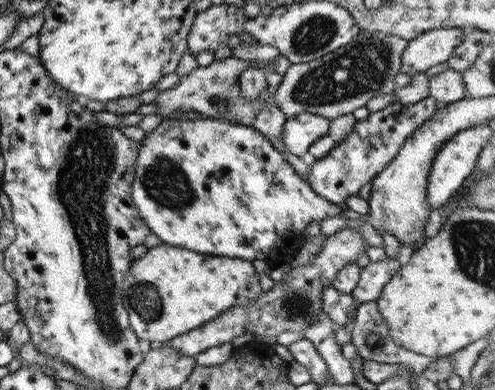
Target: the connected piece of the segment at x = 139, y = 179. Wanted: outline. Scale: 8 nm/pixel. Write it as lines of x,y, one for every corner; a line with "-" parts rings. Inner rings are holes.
184,116
177,118
162,118
159,124
150,132
146,132
136,157
135,169
131,180
131,196
139,217
146,223
149,231
157,236
161,242
176,248
186,248
198,254
210,254
237,258
246,261
264,260
273,263
276,260
285,261
293,252
304,243
303,233
307,230
307,224
310,221
320,222
326,216
337,216
341,213
340,207
333,202
328,202
325,198
318,196
310,185
300,176
296,175
292,166
284,160
282,154
264,138
260,132
251,126
240,126
239,124
230,124
226,121
216,121
214,119
200,118
192,121

